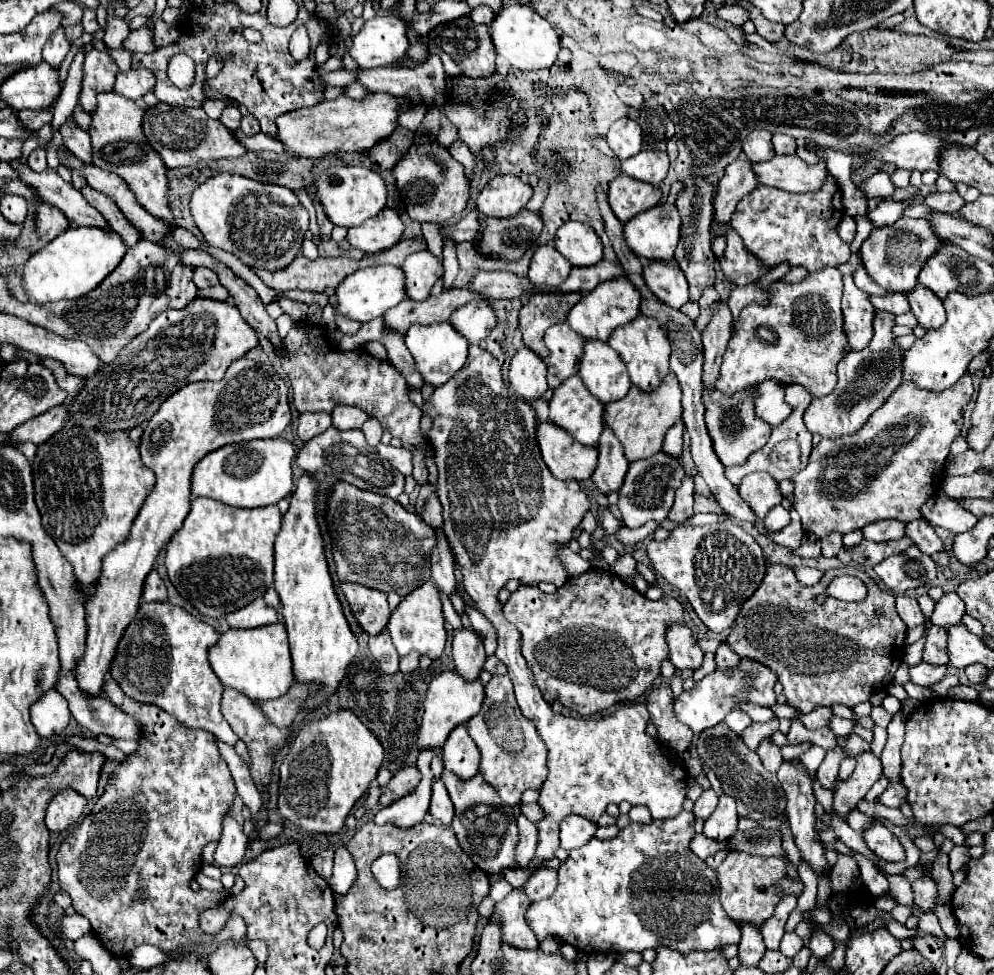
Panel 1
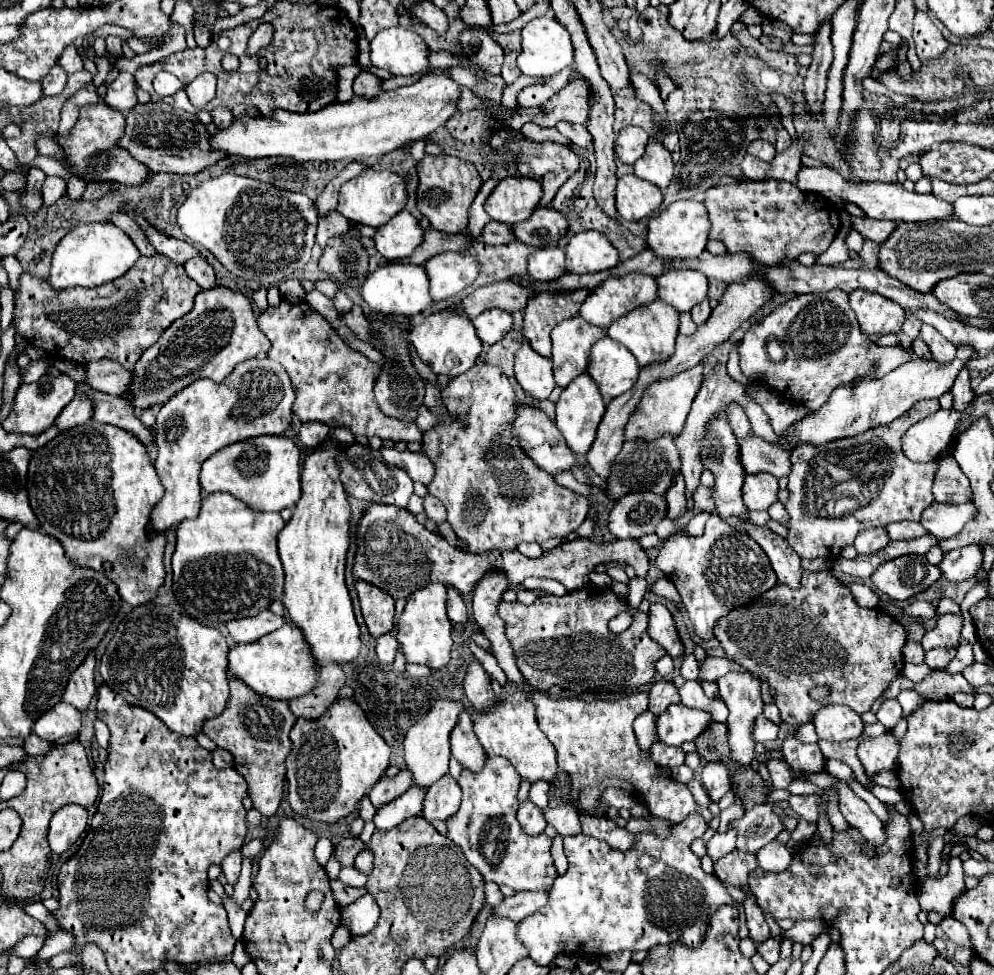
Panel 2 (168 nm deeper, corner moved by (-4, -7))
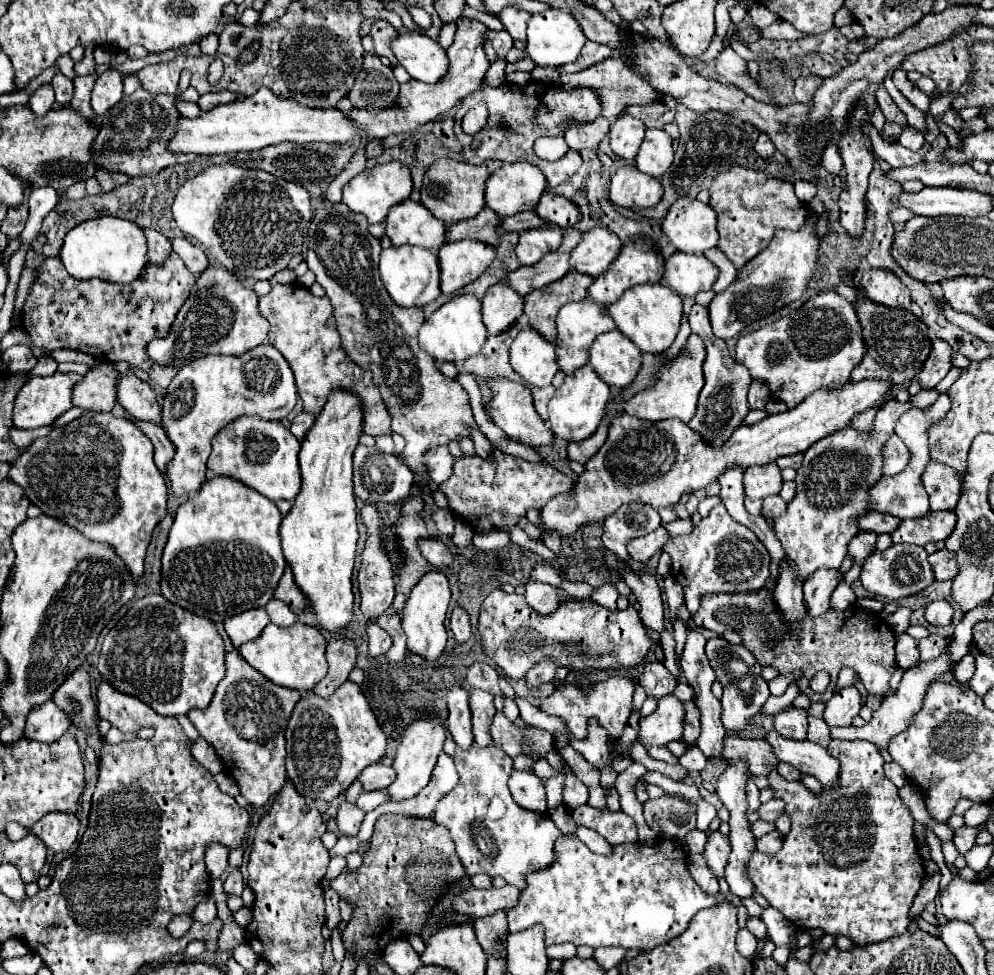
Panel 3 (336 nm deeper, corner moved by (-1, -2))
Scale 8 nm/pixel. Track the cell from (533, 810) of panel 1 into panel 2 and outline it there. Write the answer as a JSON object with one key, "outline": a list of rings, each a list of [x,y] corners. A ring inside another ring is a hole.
{"outline":[[[558,806],[558,808],[546,808],[546,822],[552,824],[560,836],[576,836],[580,834],[580,814],[574,806]]]}

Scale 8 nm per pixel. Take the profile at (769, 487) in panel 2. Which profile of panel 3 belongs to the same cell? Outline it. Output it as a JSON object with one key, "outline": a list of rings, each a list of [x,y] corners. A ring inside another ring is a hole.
{"outline":[[[775,463],[753,465],[745,469],[745,495],[749,499],[765,499],[769,495],[777,495],[781,489],[781,471]]]}

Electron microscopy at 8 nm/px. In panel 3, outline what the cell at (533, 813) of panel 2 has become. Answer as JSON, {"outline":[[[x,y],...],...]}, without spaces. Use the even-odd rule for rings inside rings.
{"outline":[[[513,771],[509,779],[509,789],[519,807],[545,813],[547,809],[545,789],[543,789],[543,783],[535,775],[525,773],[525,771]]]}

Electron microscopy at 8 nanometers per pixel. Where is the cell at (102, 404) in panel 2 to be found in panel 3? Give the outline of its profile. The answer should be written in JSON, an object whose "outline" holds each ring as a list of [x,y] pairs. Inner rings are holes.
{"outline":[[[129,417],[139,429],[143,429],[143,433],[151,439],[151,443],[153,443],[153,447],[155,447],[155,465],[157,465],[157,469],[159,471],[165,471],[165,465],[171,461],[171,453],[173,453],[173,445],[171,445],[171,441],[167,439],[167,435],[165,435],[165,431],[159,427],[159,425],[155,425],[155,423],[151,423],[151,421],[135,421],[133,417]]]}

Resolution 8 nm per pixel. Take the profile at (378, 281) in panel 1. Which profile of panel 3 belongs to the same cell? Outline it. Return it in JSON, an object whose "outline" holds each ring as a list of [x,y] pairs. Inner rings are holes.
{"outline":[[[403,245],[399,249],[389,247],[389,249],[381,251],[379,277],[381,277],[387,293],[399,307],[423,307],[441,295],[437,255],[433,255],[431,251],[421,249],[421,247]]]}

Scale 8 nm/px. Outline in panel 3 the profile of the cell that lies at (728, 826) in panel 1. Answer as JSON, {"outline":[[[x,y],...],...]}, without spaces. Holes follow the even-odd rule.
{"outline":[[[713,831],[707,839],[707,845],[705,845],[705,857],[707,857],[707,863],[709,863],[709,869],[717,875],[717,877],[723,877],[723,869],[727,865],[727,855],[731,851],[731,845],[727,841],[727,837],[721,833],[721,831]]]}

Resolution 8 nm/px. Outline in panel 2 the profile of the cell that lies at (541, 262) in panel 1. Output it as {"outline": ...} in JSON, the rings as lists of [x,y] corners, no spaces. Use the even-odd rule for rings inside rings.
{"outline":[[[558,246],[538,248],[528,258],[528,278],[532,280],[554,280],[564,272],[564,250]]]}

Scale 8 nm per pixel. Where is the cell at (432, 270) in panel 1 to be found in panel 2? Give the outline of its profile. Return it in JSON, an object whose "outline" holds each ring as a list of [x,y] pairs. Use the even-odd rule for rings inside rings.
{"outline":[[[446,252],[424,264],[430,278],[430,296],[446,300],[464,292],[480,274],[480,262],[470,254]]]}

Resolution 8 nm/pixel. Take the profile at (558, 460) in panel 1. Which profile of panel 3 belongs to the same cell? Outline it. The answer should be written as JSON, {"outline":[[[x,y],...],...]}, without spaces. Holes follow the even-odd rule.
{"outline":[[[487,379],[495,393],[489,409],[491,409],[491,417],[495,421],[497,427],[501,427],[507,437],[511,437],[513,441],[521,443],[521,445],[527,445],[527,447],[543,447],[543,445],[551,445],[555,435],[551,433],[551,429],[547,429],[547,423],[539,417],[539,413],[535,411],[535,405],[533,405],[533,397],[531,397],[531,391],[521,385],[521,383],[515,383],[515,381],[509,381],[509,379]]]}

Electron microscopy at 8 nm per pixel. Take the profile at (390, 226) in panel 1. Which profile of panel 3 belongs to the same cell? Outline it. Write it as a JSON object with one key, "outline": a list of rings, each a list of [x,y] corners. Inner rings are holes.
{"outline":[[[407,199],[391,207],[385,235],[393,247],[415,245],[437,251],[445,239],[445,223],[435,219],[421,203]]]}

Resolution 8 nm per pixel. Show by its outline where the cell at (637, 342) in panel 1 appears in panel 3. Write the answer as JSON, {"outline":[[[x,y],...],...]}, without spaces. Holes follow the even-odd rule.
{"outline":[[[655,283],[655,285],[639,285],[631,287],[623,293],[623,297],[613,303],[609,309],[611,319],[615,321],[617,329],[627,335],[643,353],[663,353],[671,347],[679,333],[681,325],[681,297],[675,295],[669,287]]]}

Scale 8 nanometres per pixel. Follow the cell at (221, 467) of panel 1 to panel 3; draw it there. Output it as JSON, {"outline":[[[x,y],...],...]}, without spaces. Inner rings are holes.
{"outline":[[[239,417],[223,427],[213,437],[213,449],[207,459],[207,469],[213,475],[223,475],[241,481],[271,501],[293,501],[301,489],[301,473],[297,463],[301,443],[279,421],[263,421],[259,417]]]}

